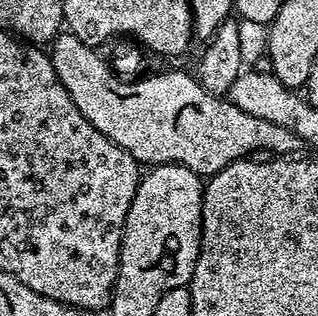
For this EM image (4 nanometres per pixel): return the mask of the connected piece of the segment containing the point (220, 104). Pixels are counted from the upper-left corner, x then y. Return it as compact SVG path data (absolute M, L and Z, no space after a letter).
M60 33L49 47L53 69L61 85L65 85L69 97L73 97L73 105L81 109L85 121L89 121L93 129L105 133L109 141L121 145L121 149L128 151L140 165L176 163L196 171L200 177L210 177L225 169L225 165L259 152L270 153L275 157L287 157L298 152L295 150L301 147L301 140L289 129L273 125L269 121L261 121L261 117L253 117L253 113L237 109L237 105L233 105L230 98L209 93L199 84L194 74L163 71L160 75L151 75L148 79L130 83L108 60L106 63L99 53L96 48L85 45L85 41L70 33Z

